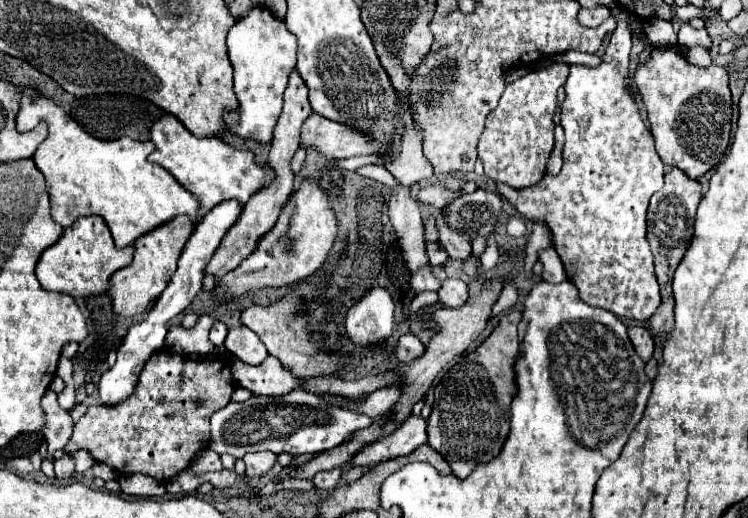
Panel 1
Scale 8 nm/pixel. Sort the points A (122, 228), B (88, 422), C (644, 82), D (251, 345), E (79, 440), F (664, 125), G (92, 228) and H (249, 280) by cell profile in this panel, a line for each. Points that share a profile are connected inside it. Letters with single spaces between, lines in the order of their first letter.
A
B E
C F
D
G
H

